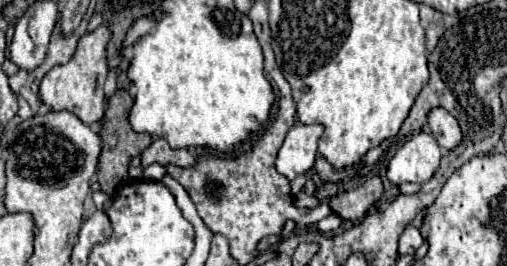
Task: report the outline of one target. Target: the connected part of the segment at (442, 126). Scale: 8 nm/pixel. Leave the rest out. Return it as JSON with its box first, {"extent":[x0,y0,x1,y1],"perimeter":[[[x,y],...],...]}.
{"extent":[428,108,462,148],"perimeter":[[[434,108],[428,114],[428,124],[432,128],[432,134],[436,136],[440,148],[456,148],[462,142],[462,130],[458,126],[458,120],[450,116],[444,108]]]}

